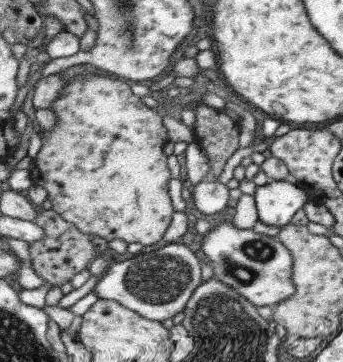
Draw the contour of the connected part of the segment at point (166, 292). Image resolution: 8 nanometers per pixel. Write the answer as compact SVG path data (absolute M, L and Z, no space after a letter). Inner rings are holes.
M165 243L158 249L127 257L124 262L111 262L111 254L102 254L93 259L89 264L90 276L98 278L94 287L94 293L98 299L114 300L127 310L132 310L143 319L162 322L166 318L172 318L176 313L184 310L191 293L200 285L202 274L198 258L182 243Z

